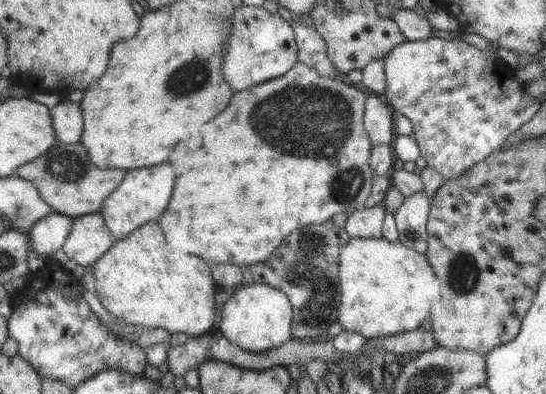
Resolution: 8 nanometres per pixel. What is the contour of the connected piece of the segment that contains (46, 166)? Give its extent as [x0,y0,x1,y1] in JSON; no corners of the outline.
[16,143,126,218]

